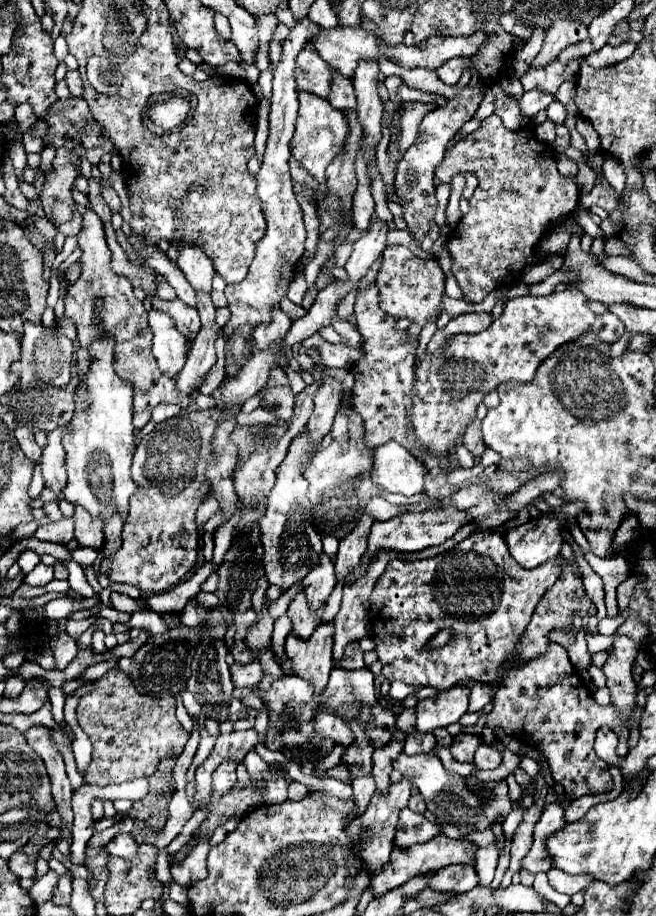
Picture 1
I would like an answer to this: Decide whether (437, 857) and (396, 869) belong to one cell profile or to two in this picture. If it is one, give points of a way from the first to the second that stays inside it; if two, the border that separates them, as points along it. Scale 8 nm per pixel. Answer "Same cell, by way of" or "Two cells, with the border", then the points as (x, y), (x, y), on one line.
Same cell, by way of (435, 853)

